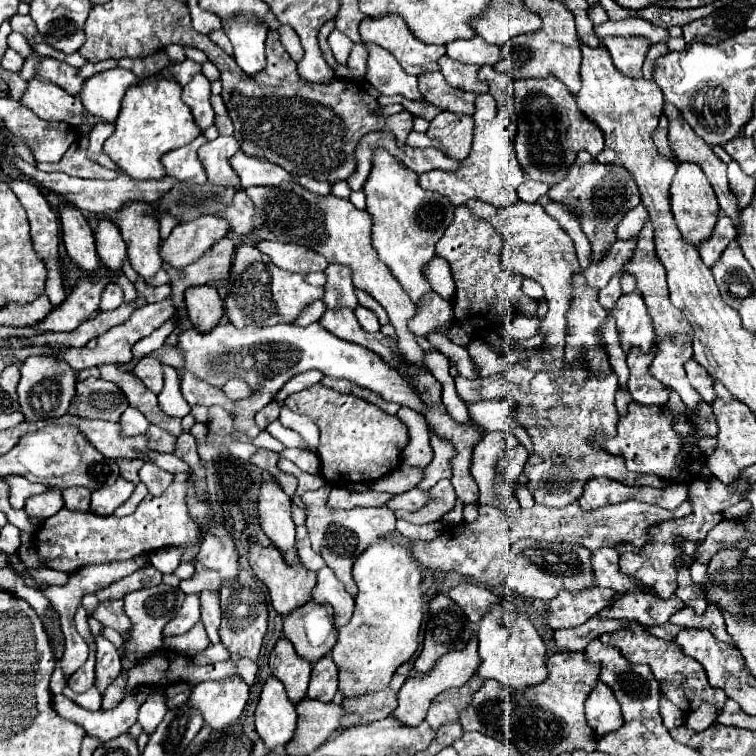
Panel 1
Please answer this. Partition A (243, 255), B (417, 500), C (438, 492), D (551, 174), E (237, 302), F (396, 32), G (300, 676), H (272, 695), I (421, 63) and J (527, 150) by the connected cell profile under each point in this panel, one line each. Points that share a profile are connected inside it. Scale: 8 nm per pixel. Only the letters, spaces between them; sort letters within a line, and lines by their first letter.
A E
B
C
D J
F I
G
H

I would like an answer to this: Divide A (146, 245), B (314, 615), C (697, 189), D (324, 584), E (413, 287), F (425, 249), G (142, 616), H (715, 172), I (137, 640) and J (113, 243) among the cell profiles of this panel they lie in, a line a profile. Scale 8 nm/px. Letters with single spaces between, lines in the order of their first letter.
A
B
C
D
E F
G I
H
J

